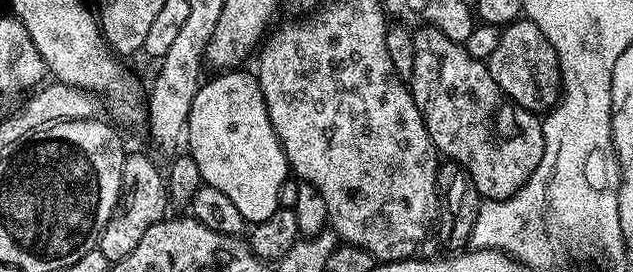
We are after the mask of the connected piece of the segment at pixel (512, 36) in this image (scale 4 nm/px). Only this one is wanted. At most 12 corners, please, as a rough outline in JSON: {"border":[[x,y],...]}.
{"border":[[531,21],[485,64],[499,92],[543,115],[558,103],[557,51]]}

